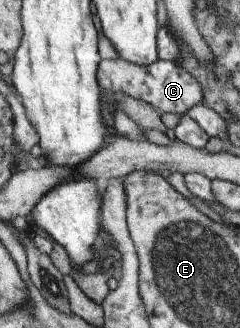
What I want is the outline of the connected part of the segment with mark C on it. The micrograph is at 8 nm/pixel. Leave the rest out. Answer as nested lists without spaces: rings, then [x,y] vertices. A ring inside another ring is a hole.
[[[119,58],[101,60],[98,69],[99,87],[124,92],[137,100],[153,105],[160,113],[186,114],[193,106],[201,104],[204,93],[201,84],[179,64],[157,60],[148,66],[135,65]]]

